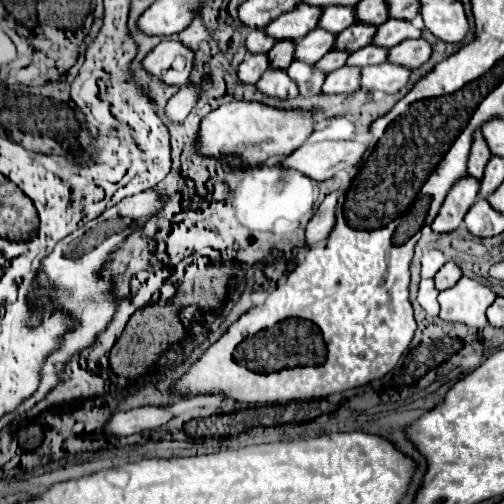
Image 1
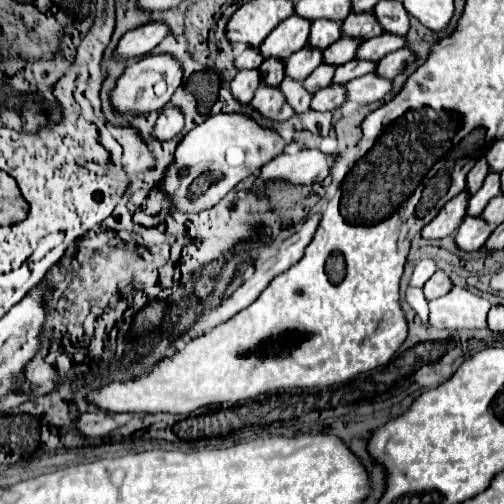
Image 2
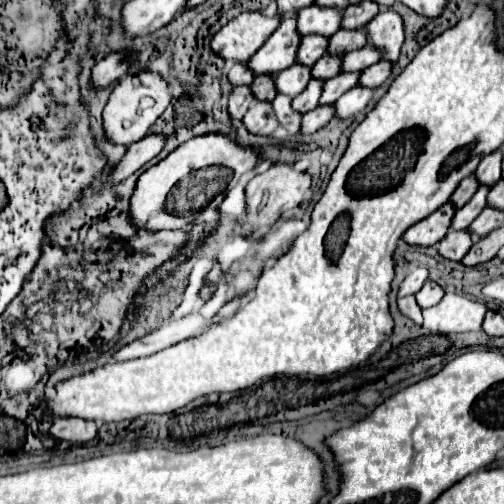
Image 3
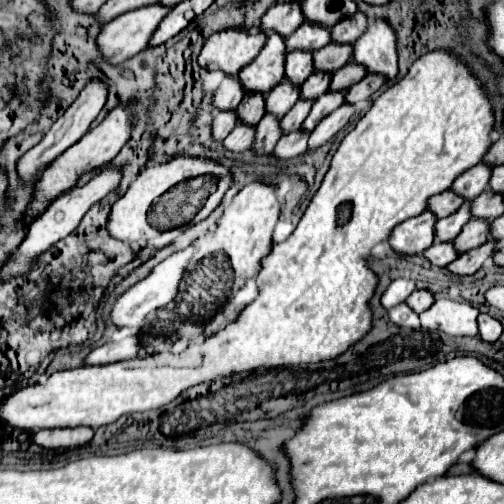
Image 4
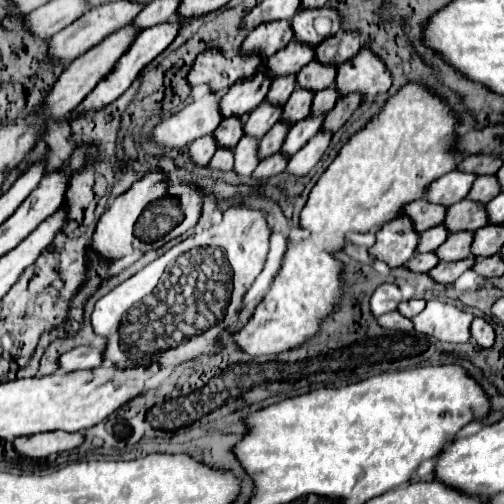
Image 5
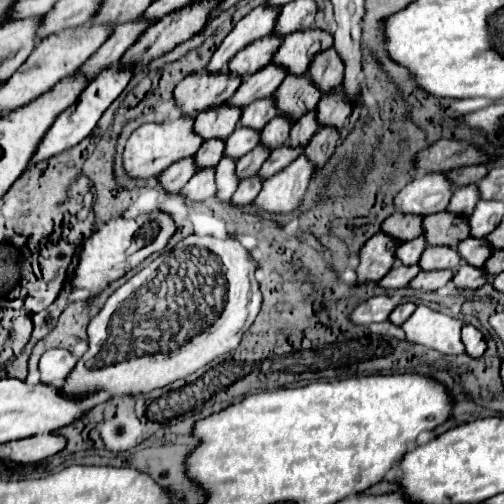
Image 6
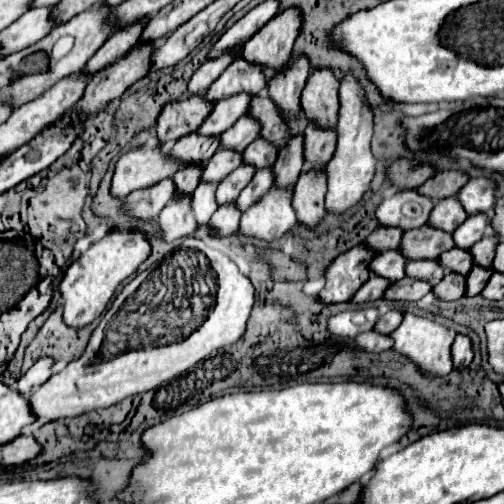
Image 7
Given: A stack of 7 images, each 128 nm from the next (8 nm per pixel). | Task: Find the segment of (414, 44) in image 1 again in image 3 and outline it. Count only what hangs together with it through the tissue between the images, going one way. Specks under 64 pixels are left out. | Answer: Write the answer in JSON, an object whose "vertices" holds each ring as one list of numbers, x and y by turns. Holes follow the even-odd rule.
{"vertices":[[380,60,380,62,368,66,368,68,362,72,362,76,360,76,360,84,368,86,368,88,378,88,378,86,390,76,392,68,394,68,394,62]]}

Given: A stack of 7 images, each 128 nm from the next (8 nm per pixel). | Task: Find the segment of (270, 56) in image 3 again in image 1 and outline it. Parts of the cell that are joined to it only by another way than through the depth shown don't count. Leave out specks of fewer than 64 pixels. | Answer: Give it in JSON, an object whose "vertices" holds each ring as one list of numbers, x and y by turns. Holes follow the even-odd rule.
{"vertices":[[300,2,300,4,296,4,294,10,284,12,276,20,272,20,266,26,266,32,276,40,284,40,284,38,296,40,296,38,308,34,312,28,316,28,320,22,320,16,322,16,320,6]]}

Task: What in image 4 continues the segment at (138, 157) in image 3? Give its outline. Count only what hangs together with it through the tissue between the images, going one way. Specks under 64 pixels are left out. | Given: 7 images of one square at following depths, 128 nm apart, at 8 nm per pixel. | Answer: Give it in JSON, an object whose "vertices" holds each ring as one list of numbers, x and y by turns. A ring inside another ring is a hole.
{"vertices":[[122,166,102,168,88,184,84,184,82,188,72,188,72,190,66,192,64,196,60,196,60,200,52,202,52,204,46,208,46,212,44,212,42,216,38,216,38,220,34,220,34,224,30,226,28,236,26,236,26,240,22,242,16,260,12,260,12,262,4,268,4,274,6,274,6,276,24,274,24,272,32,266,32,262,34,262,44,250,48,250,54,242,58,242,58,240,66,238,70,232,74,232,74,230,78,228,80,220,84,218,84,214,90,210,90,206,94,206,96,202,100,202,102,198,106,198,110,192,114,192,114,190,120,186,122,176,124,176]]}

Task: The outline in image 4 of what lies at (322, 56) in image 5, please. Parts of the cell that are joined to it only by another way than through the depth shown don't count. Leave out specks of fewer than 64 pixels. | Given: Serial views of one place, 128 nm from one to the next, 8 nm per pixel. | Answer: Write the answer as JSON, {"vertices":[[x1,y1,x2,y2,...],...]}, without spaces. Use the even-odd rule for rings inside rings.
{"vertices":[[356,12,332,26,332,40,340,42,340,44,354,44,360,38,360,34,364,32,366,24,368,24,366,14]]}

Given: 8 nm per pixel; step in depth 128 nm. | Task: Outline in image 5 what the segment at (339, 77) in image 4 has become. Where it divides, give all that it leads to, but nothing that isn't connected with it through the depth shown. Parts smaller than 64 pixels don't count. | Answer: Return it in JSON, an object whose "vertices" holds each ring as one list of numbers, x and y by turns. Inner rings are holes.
{"vertices":[[334,84,316,92,316,100,312,102,312,112,330,112,338,98,340,98,340,92]]}

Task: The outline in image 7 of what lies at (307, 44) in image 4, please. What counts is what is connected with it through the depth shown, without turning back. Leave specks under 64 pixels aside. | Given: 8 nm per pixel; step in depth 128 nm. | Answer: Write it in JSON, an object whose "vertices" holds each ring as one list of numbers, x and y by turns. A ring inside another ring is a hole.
{"vertices":[[240,92,238,96,228,96,220,102,216,102,214,110,210,112,210,116,204,120,204,124,198,128,200,134,204,136,216,136,222,134,224,128,228,128,230,124,234,124,242,114,246,114,250,102,254,96,250,96,248,92]]}

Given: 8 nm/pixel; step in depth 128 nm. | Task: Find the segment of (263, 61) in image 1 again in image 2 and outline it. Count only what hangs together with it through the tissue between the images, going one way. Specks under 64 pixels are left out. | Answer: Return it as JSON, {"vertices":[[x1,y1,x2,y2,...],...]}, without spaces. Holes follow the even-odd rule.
{"vertices":[[242,68,238,70,238,74,234,76,234,80,230,82,230,90,232,90,232,96,240,102,250,102,256,88,260,84,260,72,256,68,248,70,248,68]]}

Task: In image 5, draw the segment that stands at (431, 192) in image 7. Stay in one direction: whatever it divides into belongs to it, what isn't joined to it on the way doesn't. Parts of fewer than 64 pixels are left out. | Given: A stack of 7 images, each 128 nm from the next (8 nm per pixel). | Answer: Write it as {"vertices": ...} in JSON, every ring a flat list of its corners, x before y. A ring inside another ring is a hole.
{"vertices":[[472,154,466,156,460,162,462,172,472,172,472,174,496,174,502,166,502,158,500,156,488,156,488,154]]}

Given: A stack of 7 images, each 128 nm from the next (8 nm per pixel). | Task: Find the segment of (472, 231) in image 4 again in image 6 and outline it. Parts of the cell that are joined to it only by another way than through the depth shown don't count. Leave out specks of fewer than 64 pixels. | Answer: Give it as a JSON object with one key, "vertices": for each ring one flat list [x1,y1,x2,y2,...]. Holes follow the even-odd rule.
{"vertices":[[428,246,424,250,424,256,420,258,420,268,422,270,454,270,460,266,460,254,456,248,450,246]]}

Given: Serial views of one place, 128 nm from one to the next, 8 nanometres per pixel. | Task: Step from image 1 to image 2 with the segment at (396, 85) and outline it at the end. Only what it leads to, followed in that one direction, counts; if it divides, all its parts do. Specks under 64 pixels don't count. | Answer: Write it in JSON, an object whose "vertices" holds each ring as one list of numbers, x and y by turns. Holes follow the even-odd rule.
{"vertices":[[376,72,364,74,348,82,348,100,350,102,376,102,382,100,392,90,392,80]]}

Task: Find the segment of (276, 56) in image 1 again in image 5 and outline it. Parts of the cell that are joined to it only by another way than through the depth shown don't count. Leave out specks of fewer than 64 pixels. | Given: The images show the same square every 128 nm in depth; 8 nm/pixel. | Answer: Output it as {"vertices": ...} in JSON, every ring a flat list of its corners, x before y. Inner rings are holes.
{"vertices":[[230,116,224,118,224,124,220,124,220,128,216,128,216,142,218,146,228,144,228,148,234,148,242,138,242,134,244,134,244,120,240,116]]}

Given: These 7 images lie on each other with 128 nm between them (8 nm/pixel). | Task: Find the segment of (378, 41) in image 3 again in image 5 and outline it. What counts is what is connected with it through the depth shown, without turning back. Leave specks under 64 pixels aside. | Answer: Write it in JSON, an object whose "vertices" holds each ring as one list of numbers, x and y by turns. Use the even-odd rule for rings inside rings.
{"vertices":[[366,44,354,58,338,66,336,84,344,88,344,94,348,92,362,92,364,96,382,94,392,86,392,74,384,64,384,60,376,52,372,52,372,48]]}

